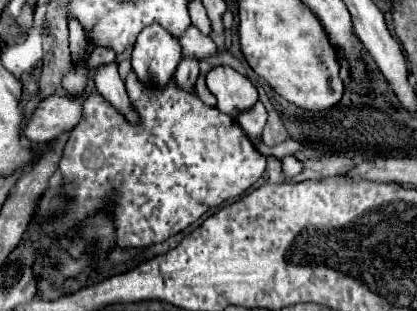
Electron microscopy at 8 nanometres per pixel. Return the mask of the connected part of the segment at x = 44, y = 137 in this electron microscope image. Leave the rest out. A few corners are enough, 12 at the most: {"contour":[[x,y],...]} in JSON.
{"contour":[[47,96],[23,134],[45,144],[81,120],[81,102]]}

